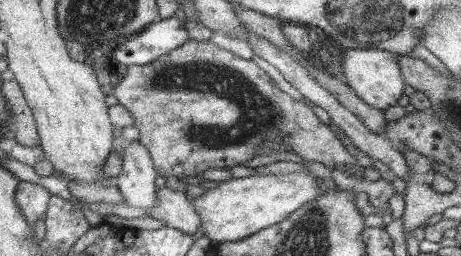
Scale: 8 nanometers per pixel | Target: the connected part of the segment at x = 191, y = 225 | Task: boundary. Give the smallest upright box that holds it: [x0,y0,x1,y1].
[146,187,201,235]

